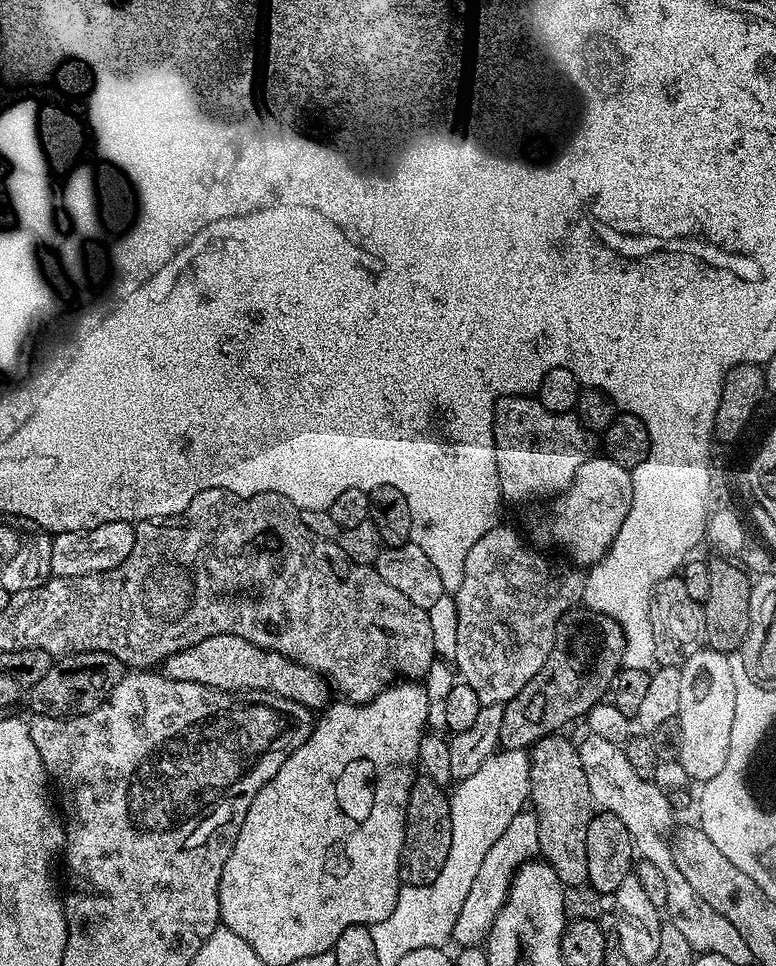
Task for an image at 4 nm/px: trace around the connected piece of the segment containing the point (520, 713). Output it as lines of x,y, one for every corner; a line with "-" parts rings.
587,610
573,611
561,623
554,646
550,650
550,658
546,658
542,670
538,670
538,674
534,674
534,678
530,678
530,682
522,686
520,693
504,705
499,747
531,749
542,738
564,730
571,720
576,720
579,716
580,719
587,717
588,711
609,695
614,678
623,664
624,632
617,620

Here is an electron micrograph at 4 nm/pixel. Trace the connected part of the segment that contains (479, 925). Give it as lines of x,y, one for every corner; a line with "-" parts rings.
522,810
506,826
502,838
490,846
482,867
478,870
478,878
474,878
474,886
470,886
470,894
466,894
466,906
462,906
462,914
458,914
458,922
454,922
452,940
459,947
475,948
483,945
488,939
488,931
494,926
494,918
502,910
512,885
516,870
522,865
537,859
540,850
540,822
535,811

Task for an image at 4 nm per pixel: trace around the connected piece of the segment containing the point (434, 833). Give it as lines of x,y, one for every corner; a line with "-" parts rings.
427,774
417,775
408,795
404,819
404,845
400,855
400,878
405,885
429,884
438,878
450,854
450,796

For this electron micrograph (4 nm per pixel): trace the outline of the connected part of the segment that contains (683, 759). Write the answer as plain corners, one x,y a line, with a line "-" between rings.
703,647
680,668
682,702
680,703
680,744
684,749
678,761
686,770
689,781
706,782
726,766
730,746
730,726
734,726
735,674
729,653

